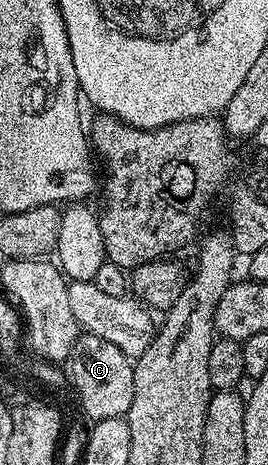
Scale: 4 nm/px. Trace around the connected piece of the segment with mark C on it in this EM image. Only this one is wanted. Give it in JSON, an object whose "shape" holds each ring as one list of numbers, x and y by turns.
{"shape":[[79,333,76,344,68,359,68,378,72,390,78,393,78,402,84,413,90,417,91,423,109,418,125,418,132,404,132,388,134,387,134,367,131,355,120,352,116,344,108,344,100,336]]}

